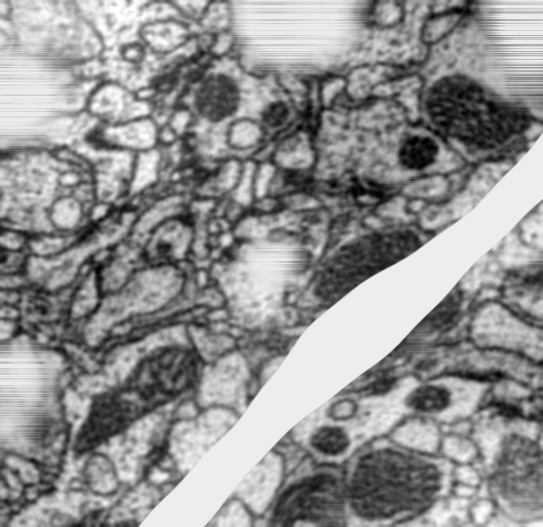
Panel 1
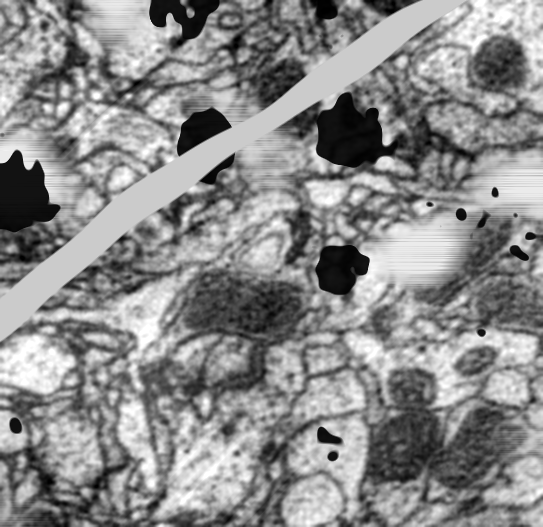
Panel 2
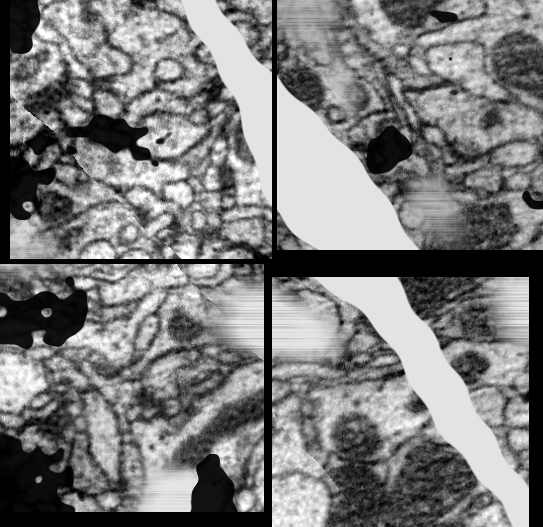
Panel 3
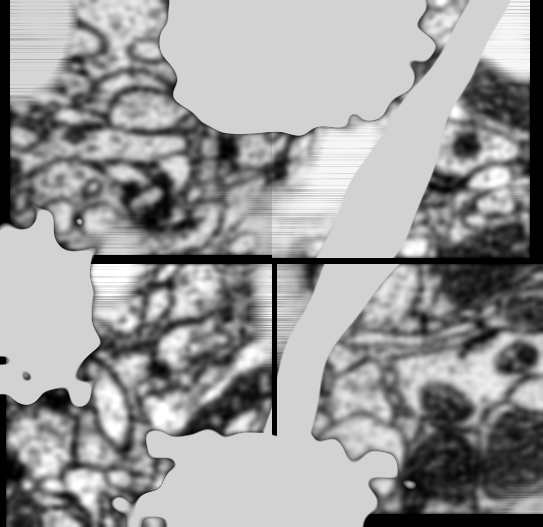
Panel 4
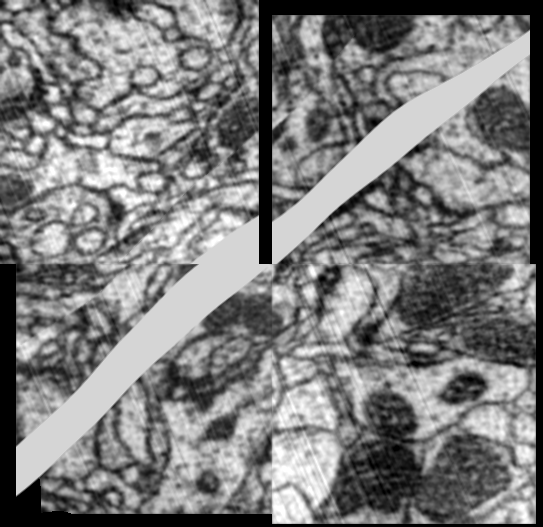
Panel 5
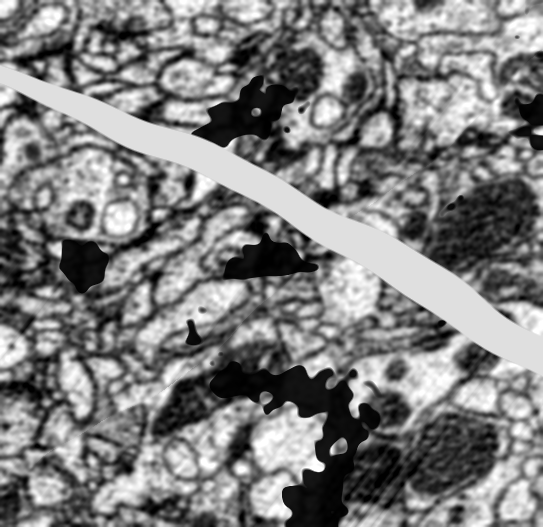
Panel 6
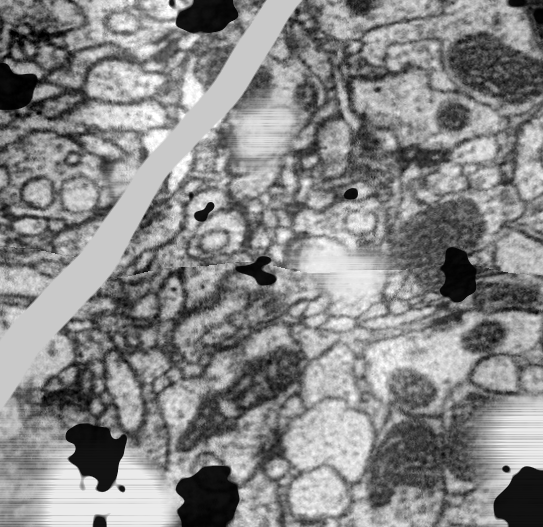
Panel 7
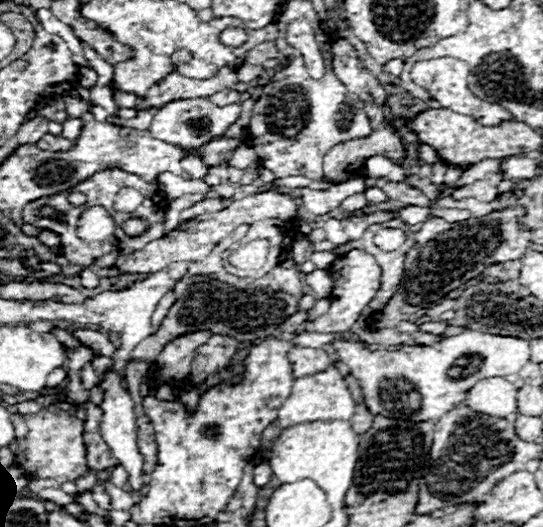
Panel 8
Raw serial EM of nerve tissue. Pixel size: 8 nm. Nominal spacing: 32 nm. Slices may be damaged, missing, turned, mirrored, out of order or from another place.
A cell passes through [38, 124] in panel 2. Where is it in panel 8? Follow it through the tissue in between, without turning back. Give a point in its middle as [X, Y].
[56, 143]

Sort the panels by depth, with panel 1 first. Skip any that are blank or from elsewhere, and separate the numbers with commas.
1, 6, 7, 4, 3, 5, 8, 2

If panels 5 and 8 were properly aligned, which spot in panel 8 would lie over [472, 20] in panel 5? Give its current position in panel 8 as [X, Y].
[489, 0]

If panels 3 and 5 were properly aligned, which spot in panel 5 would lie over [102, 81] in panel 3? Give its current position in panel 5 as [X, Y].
[74, 87]

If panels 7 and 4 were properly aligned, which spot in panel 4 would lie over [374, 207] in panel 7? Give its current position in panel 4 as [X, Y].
[427, 232]

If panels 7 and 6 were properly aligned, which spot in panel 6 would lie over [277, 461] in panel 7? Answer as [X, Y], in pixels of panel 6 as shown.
[243, 460]

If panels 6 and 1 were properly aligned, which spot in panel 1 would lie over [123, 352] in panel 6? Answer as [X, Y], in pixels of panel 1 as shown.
[71, 344]

